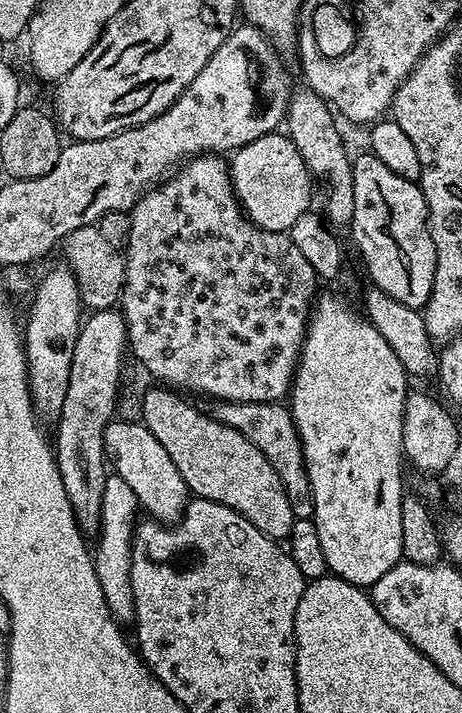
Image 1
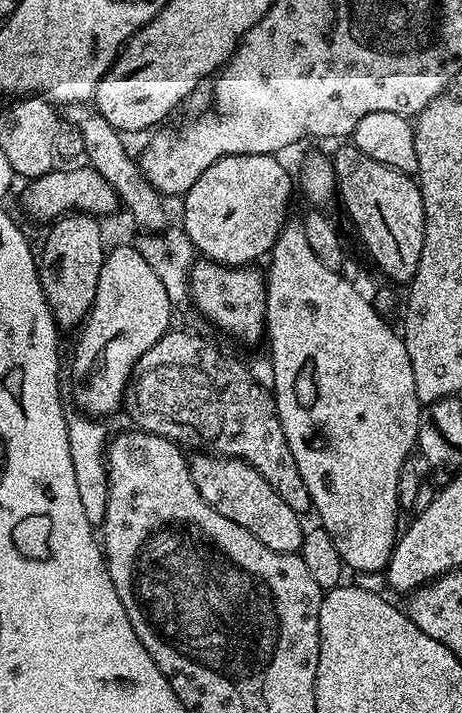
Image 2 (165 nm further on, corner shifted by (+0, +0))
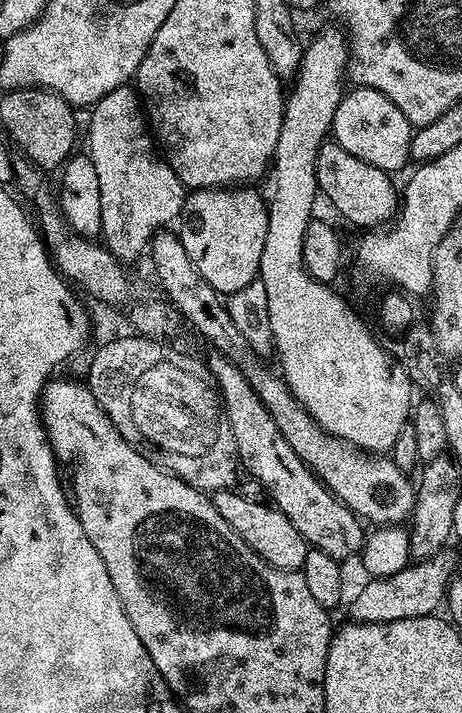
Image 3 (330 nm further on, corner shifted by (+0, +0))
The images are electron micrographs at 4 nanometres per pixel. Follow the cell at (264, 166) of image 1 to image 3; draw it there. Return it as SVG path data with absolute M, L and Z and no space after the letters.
M233 186L230 188L197 188L189 191L184 198L184 209L178 217L178 235L182 250L190 257L190 262L198 266L198 274L214 286L221 294L231 294L249 286L260 274L262 246L266 246L268 229L268 205L265 197L260 197L252 186Z

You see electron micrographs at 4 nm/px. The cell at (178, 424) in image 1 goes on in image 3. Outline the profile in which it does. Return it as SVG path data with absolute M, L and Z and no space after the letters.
M221 490L212 496L212 504L218 510L218 514L222 514L226 522L230 522L230 526L244 539L246 546L250 546L250 550L254 550L265 562L275 568L291 572L303 569L310 547L306 538L298 534L294 522L290 522L286 514L279 512L271 503L263 503L247 500L246 497L239 496L236 490Z

